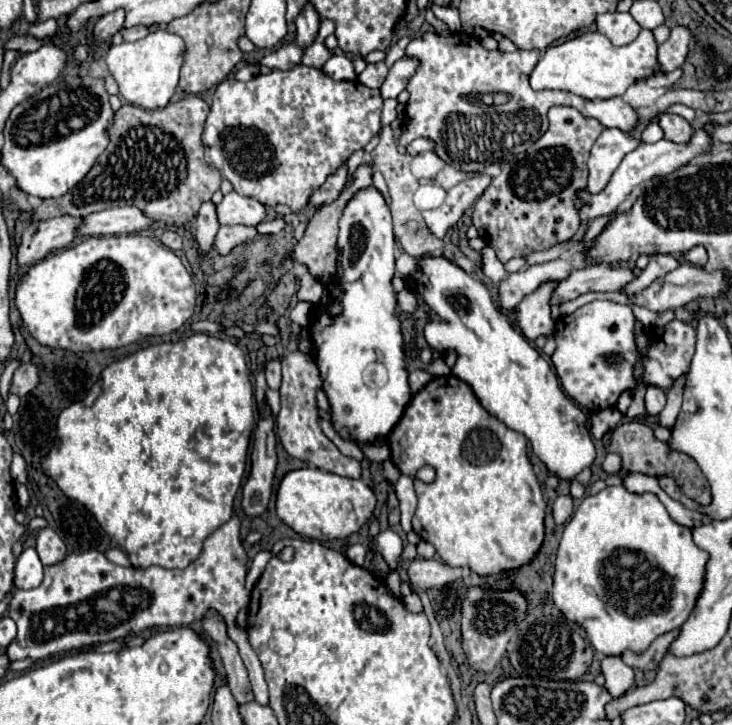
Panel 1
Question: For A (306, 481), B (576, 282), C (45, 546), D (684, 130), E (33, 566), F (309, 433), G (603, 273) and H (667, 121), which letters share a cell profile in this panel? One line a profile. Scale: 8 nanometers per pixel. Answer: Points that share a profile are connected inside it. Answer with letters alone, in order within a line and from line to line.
A
B G
C
D H
E
F

